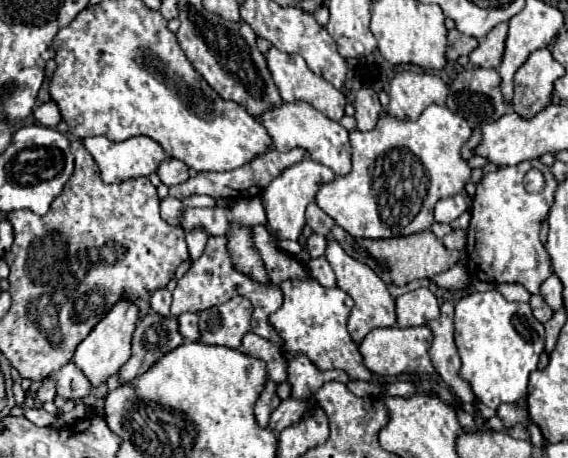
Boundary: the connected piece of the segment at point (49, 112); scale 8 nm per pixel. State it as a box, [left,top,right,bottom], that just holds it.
[34,100,62,128]

